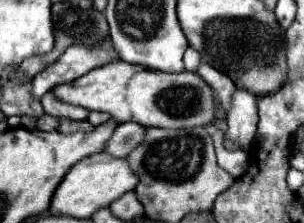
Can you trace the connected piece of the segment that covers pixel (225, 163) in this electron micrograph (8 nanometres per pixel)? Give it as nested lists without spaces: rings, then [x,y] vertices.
[[[210,123],[206,129],[214,137],[218,165],[224,167],[224,171],[228,171],[232,177],[240,177],[246,171],[246,167],[248,167],[248,153],[244,153],[244,151],[226,151],[224,145],[222,145],[224,133],[222,131],[216,131],[214,123]]]

